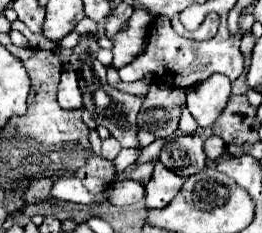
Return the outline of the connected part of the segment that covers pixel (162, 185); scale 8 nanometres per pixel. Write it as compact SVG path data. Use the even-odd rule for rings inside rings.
M161 162L155 164L153 176L145 186L145 204L147 208L163 208L171 202L171 198L179 192L181 178L167 170Z

